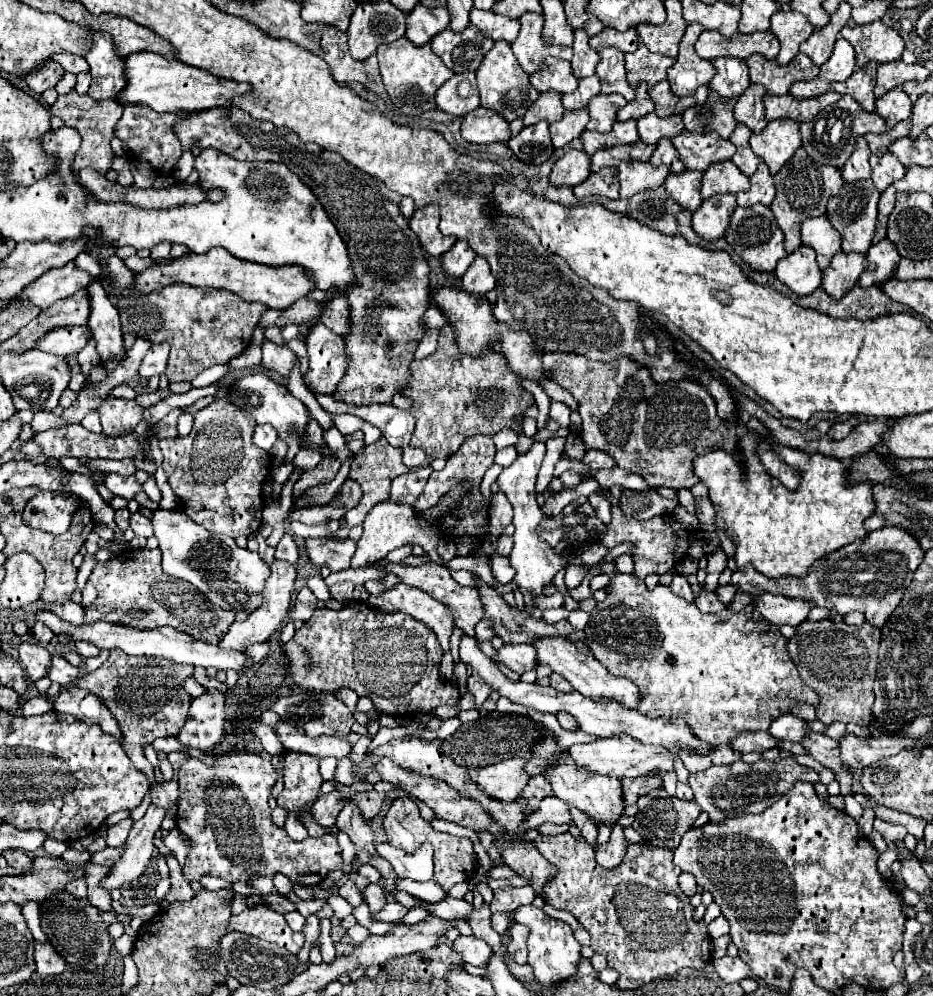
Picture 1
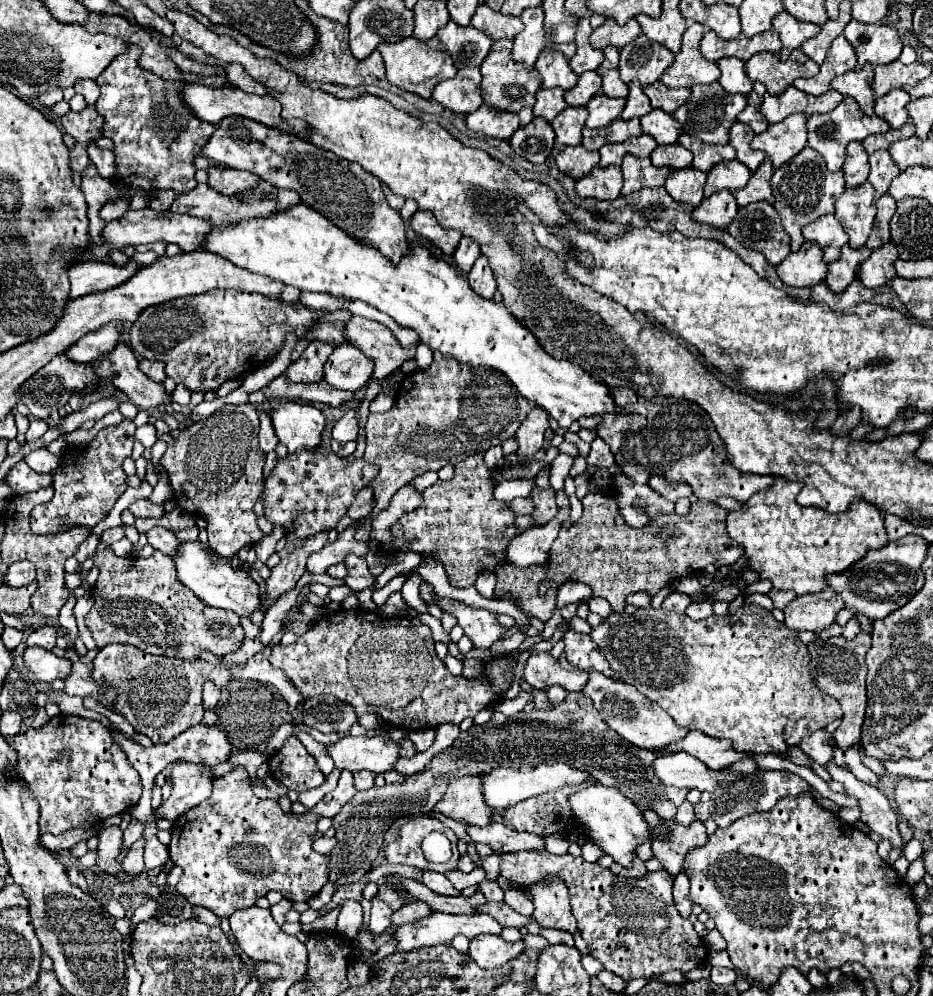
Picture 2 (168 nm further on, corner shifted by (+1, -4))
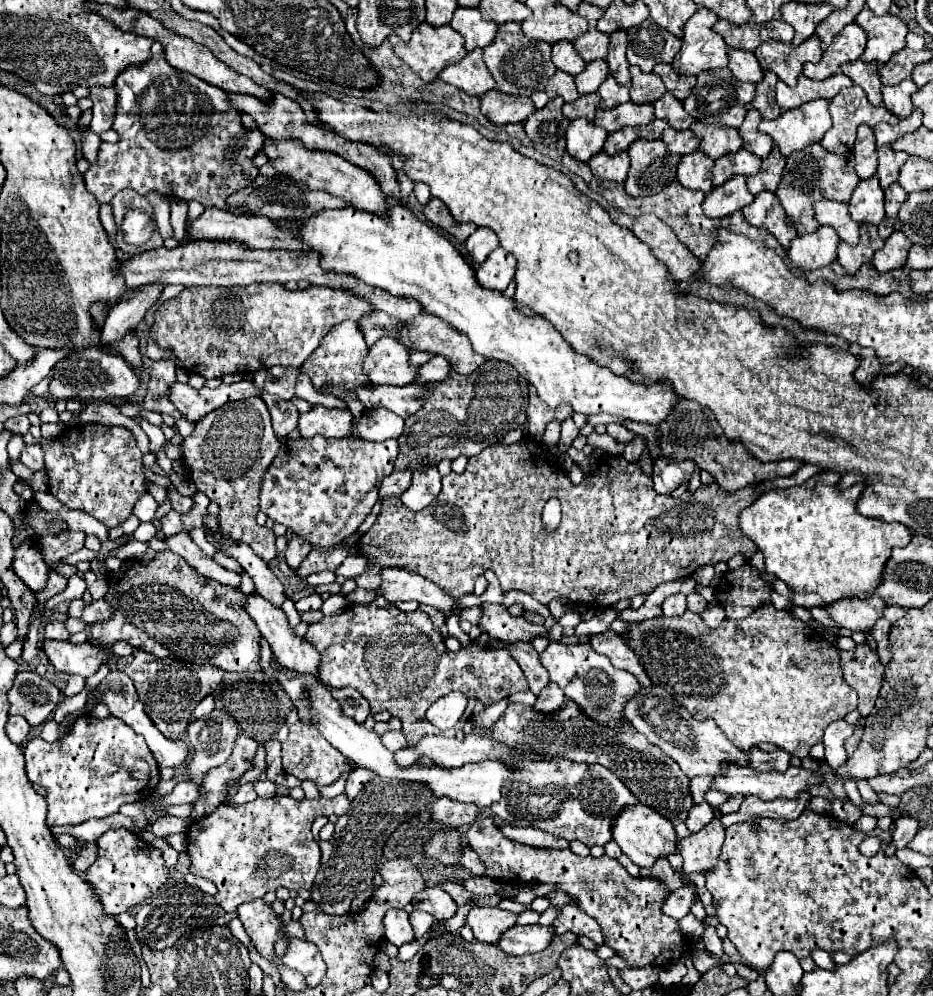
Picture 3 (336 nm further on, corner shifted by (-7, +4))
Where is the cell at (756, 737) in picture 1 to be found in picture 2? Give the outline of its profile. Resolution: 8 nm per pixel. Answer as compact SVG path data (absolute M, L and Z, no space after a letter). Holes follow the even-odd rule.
M792 747L792 749L790 749L788 753L786 753L786 757L788 757L790 761L794 761L796 765L804 765L804 767L812 767L812 765L810 765L810 757L808 757L808 755L804 755L800 747Z

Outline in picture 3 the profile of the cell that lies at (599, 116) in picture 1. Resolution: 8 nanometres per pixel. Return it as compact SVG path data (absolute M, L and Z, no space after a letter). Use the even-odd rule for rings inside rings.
M612 75L600 85L598 93L602 97L602 101L598 105L600 109L614 109L614 107L630 101L630 89L628 89L628 85L618 85Z

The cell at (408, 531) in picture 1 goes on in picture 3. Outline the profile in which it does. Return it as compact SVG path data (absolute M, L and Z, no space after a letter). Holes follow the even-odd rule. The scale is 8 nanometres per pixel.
M436 467L420 469L420 473L412 475L412 485L400 495L404 507L412 511L420 511L430 505L430 501L440 493L440 473Z

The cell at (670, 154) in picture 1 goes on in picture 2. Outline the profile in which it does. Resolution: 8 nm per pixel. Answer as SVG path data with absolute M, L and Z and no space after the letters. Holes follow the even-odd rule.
M674 143L674 145L658 145L652 153L650 159L654 165L668 165L672 169L684 169L690 167L692 163L692 153L688 149L684 149L682 145Z

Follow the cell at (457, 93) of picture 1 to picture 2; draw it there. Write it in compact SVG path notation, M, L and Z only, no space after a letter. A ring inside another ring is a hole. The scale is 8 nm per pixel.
M464 67L454 79L440 81L432 91L432 99L442 103L452 113L468 115L484 103L480 95L480 81L482 75L478 67Z

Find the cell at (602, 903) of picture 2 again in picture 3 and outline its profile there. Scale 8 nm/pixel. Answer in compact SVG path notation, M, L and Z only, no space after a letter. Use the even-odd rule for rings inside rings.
M490 817L476 819L472 823L472 827L468 829L466 839L468 839L468 845L484 861L488 877L500 879L500 881L510 881L510 883L516 883L516 879L520 879L524 883L548 883L548 885L556 885L558 891L564 891L566 895L570 895L576 901L576 907L580 911L584 911L586 915L594 917L598 921L598 925L602 927L602 933L604 933L604 943L610 949L614 949L618 957L628 961L630 967L648 967L648 965L662 967L662 965L666 965L666 961L678 961L692 951L692 941L680 931L678 921L664 915L664 911L662 911L662 905L668 899L668 887L664 881L660 881L656 877L632 877L616 859L612 859L608 855L582 857L582 855L572 853L570 849L564 849L564 851L540 849L540 847L528 847L528 845L514 843L502 835L502 831L490 821Z

